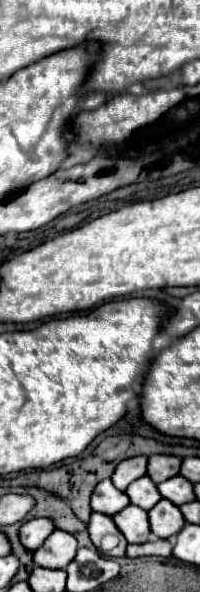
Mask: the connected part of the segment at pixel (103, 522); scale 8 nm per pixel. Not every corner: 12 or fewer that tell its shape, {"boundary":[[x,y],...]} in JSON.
{"boundary":[[94,513],[88,521],[90,539],[100,549],[104,535],[122,535],[112,517]]}

